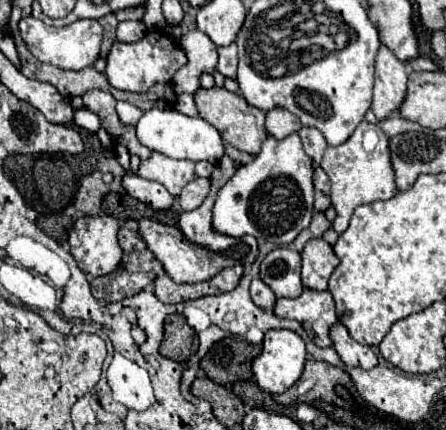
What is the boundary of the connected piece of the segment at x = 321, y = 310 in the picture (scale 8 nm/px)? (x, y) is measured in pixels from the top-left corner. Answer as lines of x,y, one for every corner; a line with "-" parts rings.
302,289
300,297
296,299
276,299
274,313
284,319
296,319
318,347
332,345
328,331
338,317
330,291

